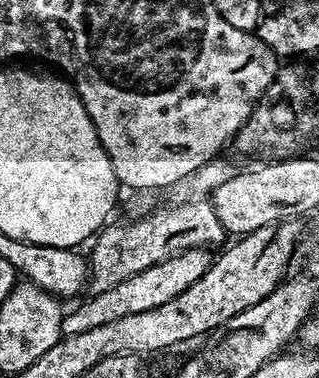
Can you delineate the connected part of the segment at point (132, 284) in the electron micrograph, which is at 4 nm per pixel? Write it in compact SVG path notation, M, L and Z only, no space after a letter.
M191 249L182 255L174 255L162 263L154 263L154 267L146 267L138 275L130 275L118 287L110 287L110 291L89 296L89 301L81 303L77 309L68 309L64 314L64 333L78 335L82 331L90 331L90 327L102 327L102 323L114 323L114 319L122 319L124 315L138 315L138 311L154 311L154 307L162 307L162 303L170 303L190 283L198 283L202 275L212 266L214 257L207 249Z

